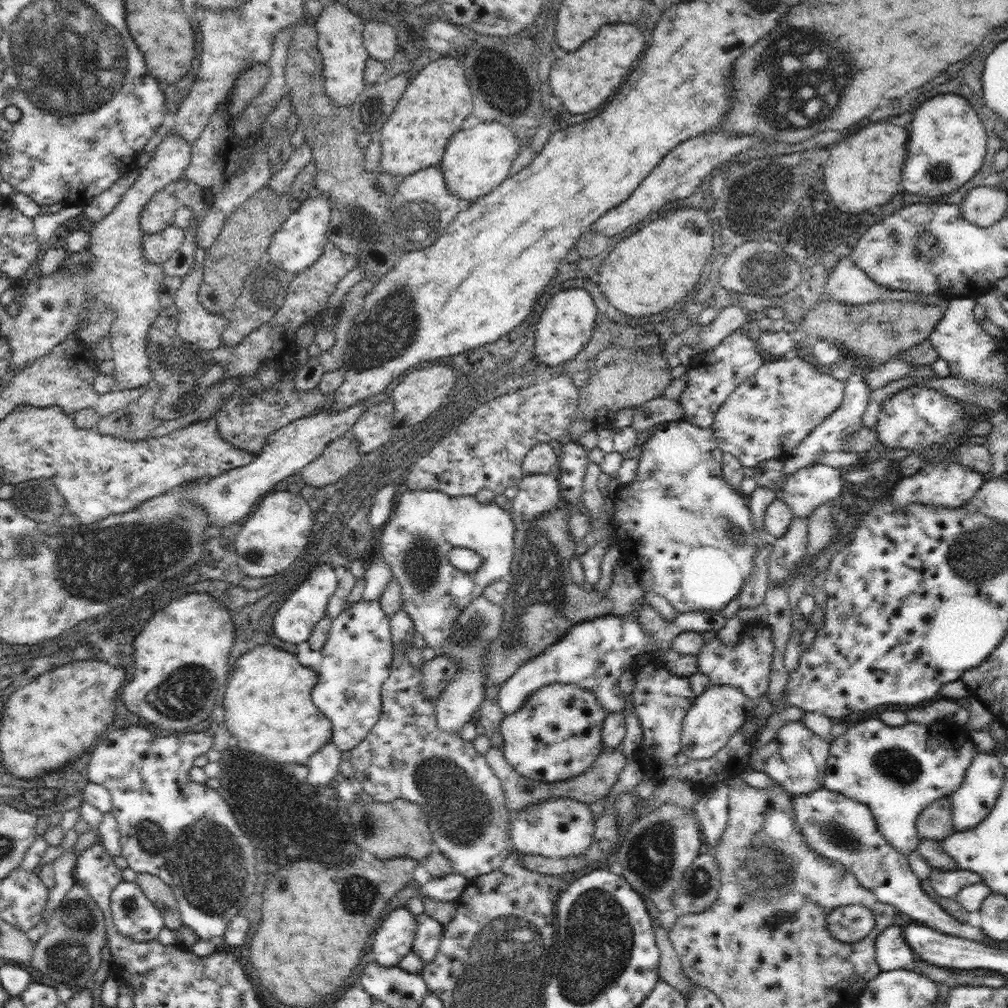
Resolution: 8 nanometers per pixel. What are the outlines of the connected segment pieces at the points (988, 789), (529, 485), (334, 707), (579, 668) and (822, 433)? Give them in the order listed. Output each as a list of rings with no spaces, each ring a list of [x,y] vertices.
[[[978,752],[967,768],[961,787],[949,797],[952,803],[952,826],[955,832],[970,830],[980,825],[988,817],[996,804],[1003,787],[1007,768],[1000,763],[1000,756]]]
[[[556,471],[523,475],[518,487],[510,512],[515,523],[532,521],[545,512],[555,510],[563,500]]]
[[[360,599],[346,606],[331,622],[327,641],[321,650],[322,666],[318,672],[318,684],[312,690],[314,704],[332,720],[332,742],[340,751],[352,751],[368,736],[371,728],[380,719],[382,713],[381,689],[390,675],[393,659],[390,619],[386,616],[379,600]]]
[[[604,615],[583,620],[575,624],[556,644],[544,650],[542,654],[527,660],[510,679],[500,686],[498,705],[504,715],[520,711],[526,699],[540,687],[560,682],[574,684],[596,695],[598,703],[606,713],[616,713],[629,707],[629,699],[619,688],[619,678],[625,671],[631,658],[646,650],[658,650],[660,642],[653,642],[637,620],[626,620],[620,615]]]
[[[853,368],[853,374],[844,381],[845,395],[840,406],[827,419],[815,426],[812,432],[793,450],[788,458],[783,459],[783,478],[798,472],[800,468],[814,465],[819,458],[822,458],[825,452],[842,451],[845,448],[845,444],[847,444],[847,436],[855,434],[863,427],[862,416],[864,416],[872,391],[864,381],[865,371],[864,369]]]

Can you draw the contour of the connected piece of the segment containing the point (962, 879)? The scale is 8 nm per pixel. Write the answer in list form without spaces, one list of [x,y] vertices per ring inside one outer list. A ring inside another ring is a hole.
[[[958,868],[933,869],[929,876],[932,888],[944,898],[955,898],[966,885],[982,883],[980,874]]]

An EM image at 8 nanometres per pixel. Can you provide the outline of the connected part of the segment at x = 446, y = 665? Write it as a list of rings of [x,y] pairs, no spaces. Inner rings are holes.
[[[438,654],[431,661],[426,661],[422,668],[422,689],[426,699],[433,702],[442,695],[442,691],[458,675],[459,662],[448,655]]]

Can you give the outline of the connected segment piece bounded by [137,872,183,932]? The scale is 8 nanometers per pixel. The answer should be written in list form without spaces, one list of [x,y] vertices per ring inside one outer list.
[[[146,872],[137,873],[137,883],[150,899],[150,902],[153,902],[154,906],[162,913],[165,927],[176,932],[183,922],[177,905],[177,898],[172,889],[164,884],[159,876]]]

